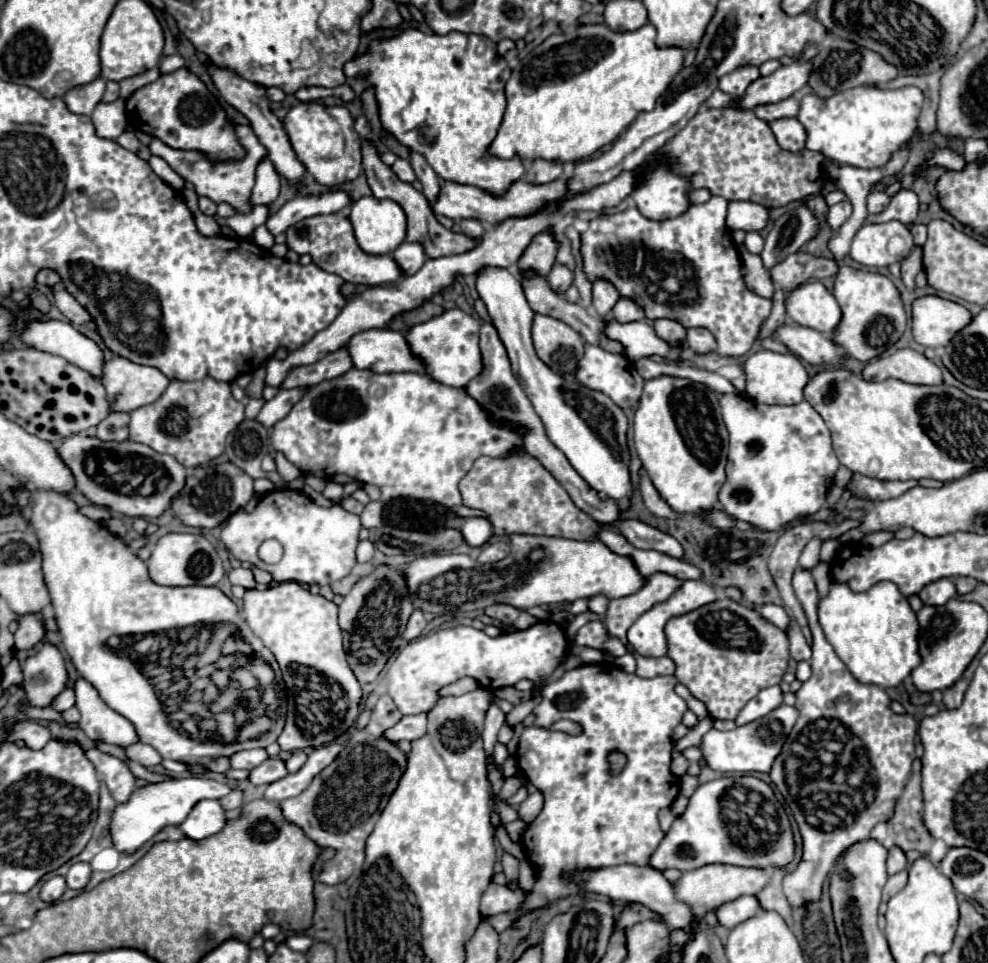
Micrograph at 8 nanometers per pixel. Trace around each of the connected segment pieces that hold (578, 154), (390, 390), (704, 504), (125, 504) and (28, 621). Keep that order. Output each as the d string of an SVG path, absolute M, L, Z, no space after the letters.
M605 23L579 25L573 31L547 37L521 61L521 67L515 69L507 81L507 109L489 153L501 159L519 155L525 161L541 157L561 163L591 157L603 145L613 143L639 113L653 111L655 101L681 71L683 55L685 51L681 47L657 47L651 23L623 33L609 29Z
M353 367L341 377L309 387L305 397L289 411L289 415L275 423L271 443L305 475L331 479L337 473L345 473L361 483L377 485L383 503L397 497L413 497L451 507L461 505L457 483L471 469L473 461L481 455L501 457L515 449L523 451L521 433L521 429L511 431L493 425L481 405L471 399L465 389L435 383L421 373L379 375Z
M669 375L645 381L633 419L633 431L643 469L673 511L701 513L713 509L717 491L725 481L729 445L719 395L713 389L691 379Z
M75 433L57 445L57 455L71 469L75 489L81 495L95 505L109 507L129 517L159 517L185 485L185 467L175 457L161 455L131 439L117 443Z
M27 613L19 619L19 627L15 631L15 649L31 649L45 637L45 619L43 613Z

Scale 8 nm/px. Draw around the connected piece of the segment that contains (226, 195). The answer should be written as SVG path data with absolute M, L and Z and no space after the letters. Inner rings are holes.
M235 125L235 133L241 141L241 145L247 149L247 157L243 161L235 161L235 163L217 163L217 165L211 165L207 161L207 157L203 153L197 153L197 151L179 151L179 149L171 149L167 147L163 141L157 141L153 139L149 143L149 151L161 159L165 159L169 163L169 167L179 173L185 181L193 183L195 185L195 191L197 195L205 195L209 199L213 199L215 203L231 203L237 211L245 213L251 209L251 203L249 203L249 195L251 195L251 189L255 185L255 167L257 163L263 159L263 155L267 153L265 147L261 145L259 137L253 133L253 129L249 125Z

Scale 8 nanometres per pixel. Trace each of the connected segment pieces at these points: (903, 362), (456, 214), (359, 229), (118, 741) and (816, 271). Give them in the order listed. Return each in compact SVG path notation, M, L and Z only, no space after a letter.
M899 349L885 359L871 361L861 371L861 375L871 381L883 381L883 379L895 377L905 383L917 383L917 385L941 385L943 383L941 369L931 359L927 359L923 353L917 353L913 349Z
M561 177L561 179L557 179L553 183L547 183L547 185L533 185L533 183L527 183L527 181L517 181L517 183L513 183L509 187L507 195L503 195L503 197L493 197L493 195L473 187L473 185L457 185L453 181L443 181L441 193L439 193L437 201L431 205L431 209L433 209L435 215L445 215L445 217L455 219L455 221L457 219L473 217L473 219L497 225L497 223L501 223L507 217L525 217L525 215L531 215L539 207L543 207L545 203L557 201L563 195L565 195L565 177Z
M361 197L359 201L355 201L351 205L349 221L353 223L353 231L355 231L359 247L365 253L371 253L371 255L393 253L393 249L397 249L405 241L405 235L407 235L407 217L405 217L405 211L395 201L389 201L389 199Z
M79 677L73 689L77 697L75 707L81 713L79 727L85 731L89 739L101 739L107 743L115 743L119 747L127 747L139 741L133 725L123 715L107 707L107 703L99 697L97 689L89 681Z
M793 253L771 269L771 279L777 281L785 291L809 281L811 277L823 279L837 273L837 263L827 257L817 257L811 253Z

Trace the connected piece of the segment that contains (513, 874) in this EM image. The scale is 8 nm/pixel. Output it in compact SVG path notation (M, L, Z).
M505 853L501 863L503 863L503 871L505 871L505 877L507 877L507 885L509 885L509 889L517 889L517 873L519 873L519 861L517 861L513 855Z

